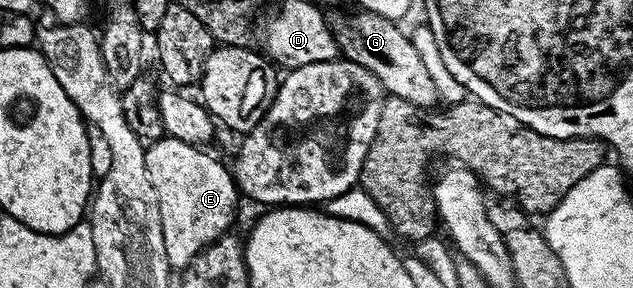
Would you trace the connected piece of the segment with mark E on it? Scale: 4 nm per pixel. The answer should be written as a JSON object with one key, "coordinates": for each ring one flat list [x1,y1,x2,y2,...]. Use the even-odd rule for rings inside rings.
{"coordinates":[[167,135,144,151,162,219,162,243,166,243,166,259,173,270,186,268,206,246,225,236,236,217,238,190,233,174,229,166,204,152,208,151]]}

